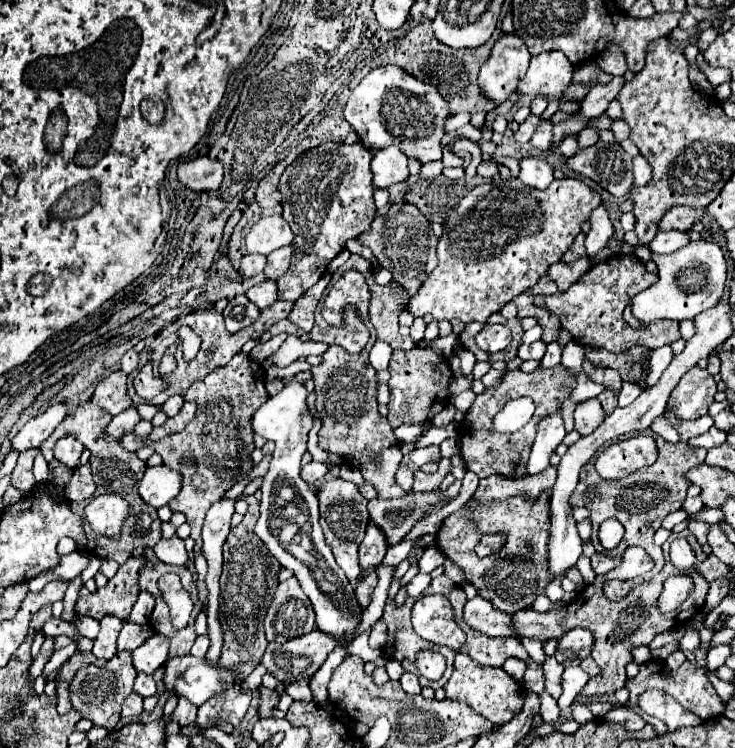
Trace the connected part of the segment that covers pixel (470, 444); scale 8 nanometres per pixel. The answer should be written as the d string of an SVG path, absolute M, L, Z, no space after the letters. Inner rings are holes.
M561 364L555 366L555 368L539 366L535 372L529 372L529 374L521 372L519 368L507 370L503 374L503 378L495 386L485 388L481 394L477 394L475 402L471 404L471 408L465 414L463 422L459 424L461 456L465 460L467 470L475 472L479 478L487 478L487 476L493 476L493 474L499 474L499 476L505 476L505 478L523 478L523 476L527 476L527 462L521 462L521 460L527 460L527 456L529 456L527 450L531 450L531 444L535 440L539 422L545 416L549 416L555 410L559 410L559 404L563 402L563 398L567 398L571 394L575 384L577 384L577 378ZM521 396L531 396L533 398L533 402L535 402L533 418L529 420L525 428L521 428L517 432L495 434L491 430L491 420L497 414L497 410L505 402L509 402L513 398L521 398Z

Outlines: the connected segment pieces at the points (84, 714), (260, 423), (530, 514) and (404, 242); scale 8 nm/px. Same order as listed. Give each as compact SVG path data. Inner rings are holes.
M117 652L111 660L105 662L105 666L91 664L91 666L79 668L69 686L69 698L75 712L79 712L81 718L91 720L93 726L101 726L113 732L121 720L121 706L125 698L133 692L135 676L137 672L133 668L129 652Z
M289 382L251 418L254 434L276 444L269 469L263 476L261 516L255 524L255 534L267 544L269 552L281 562L281 566L289 568L301 582L313 604L317 628L333 638L349 638L361 624L363 610L355 598L353 584L337 566L331 548L325 544L323 530L319 526L319 502L315 490L299 476L301 456L307 450L307 432L313 424L305 398L307 390L303 382Z
M551 490L531 504L523 498L509 498L507 502L495 502L495 506L481 504L471 498L459 511L443 520L437 534L439 546L461 570L469 584L473 584L481 598L489 600L495 610L515 614L531 608L535 598L545 592L545 586L553 580L547 562L547 536L549 536L549 502ZM483 534L503 534L505 544L497 554L479 558L475 547Z
M393 204L387 214L377 216L371 228L357 236L357 240L371 248L379 260L381 268L391 270L393 280L397 280L413 298L423 282L429 278L433 268L437 266L437 242L439 238L431 230L431 222L413 206L413 204Z

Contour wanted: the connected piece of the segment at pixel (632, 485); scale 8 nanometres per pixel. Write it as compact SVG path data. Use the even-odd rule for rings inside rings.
M647 428L645 432L641 434L647 434L647 436L653 436L655 442L657 442L657 448L659 448L659 456L655 460L655 464L651 466L645 466L645 468L639 468L637 472L629 474L627 478L621 478L621 480L603 480L597 470L593 468L593 462L587 462L587 466L583 466L581 470L581 476L579 476L579 484L575 488L575 492L571 494L569 498L569 504L571 508L577 508L577 506L587 506L587 510L591 512L591 522L593 522L593 546L601 552L605 552L605 548L601 546L599 542L599 536L597 536L597 530L601 526L603 520L607 518L617 518L623 528L625 528L625 536L623 540L619 542L619 546L615 548L617 554L625 552L625 548L629 546L641 546L647 550L647 554L651 558L655 558L655 568L653 570L661 570L663 568L663 550L661 546L655 546L653 544L653 534L659 530L663 518L675 510L681 510L683 502L685 502L685 494L687 494L687 488L689 488L689 482L685 480L685 472L693 466L699 466L703 464L705 460L705 454L707 450L703 448L691 448L687 442L677 442L677 444L671 444L667 440L663 440L659 434L655 434L651 428ZM587 486L599 486L599 496L595 500L585 500L583 498L583 492L587 490Z

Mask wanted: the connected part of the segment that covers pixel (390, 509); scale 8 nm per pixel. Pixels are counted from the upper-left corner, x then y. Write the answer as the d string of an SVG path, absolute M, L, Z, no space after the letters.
M439 490L429 494L415 494L407 492L403 498L393 502L383 502L381 498L369 500L369 514L371 520L385 532L389 546L397 544L429 510L427 502L437 502Z

